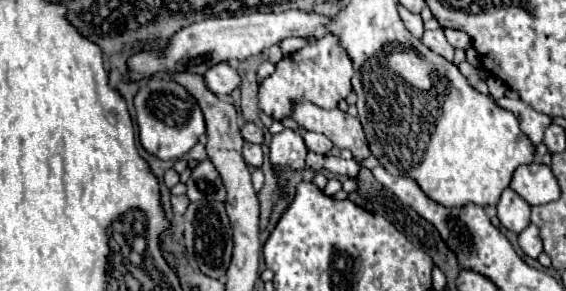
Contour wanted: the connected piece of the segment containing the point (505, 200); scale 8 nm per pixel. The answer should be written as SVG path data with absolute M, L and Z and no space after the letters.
M505 189L497 205L497 217L501 225L513 233L521 233L531 223L529 215L531 207L527 205L527 201L523 201L513 189Z

